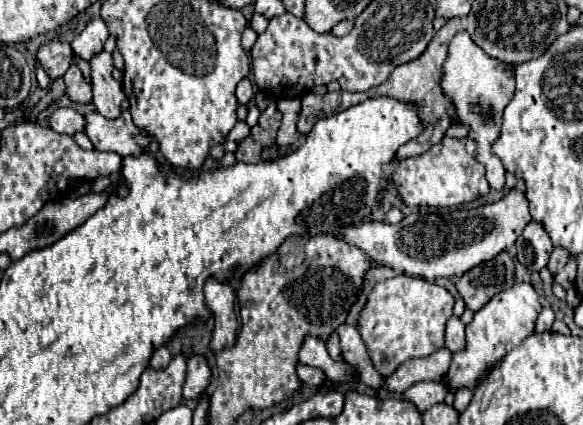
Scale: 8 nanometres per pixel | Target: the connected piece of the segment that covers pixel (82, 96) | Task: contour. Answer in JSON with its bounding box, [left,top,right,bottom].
[63,63,91,103]

